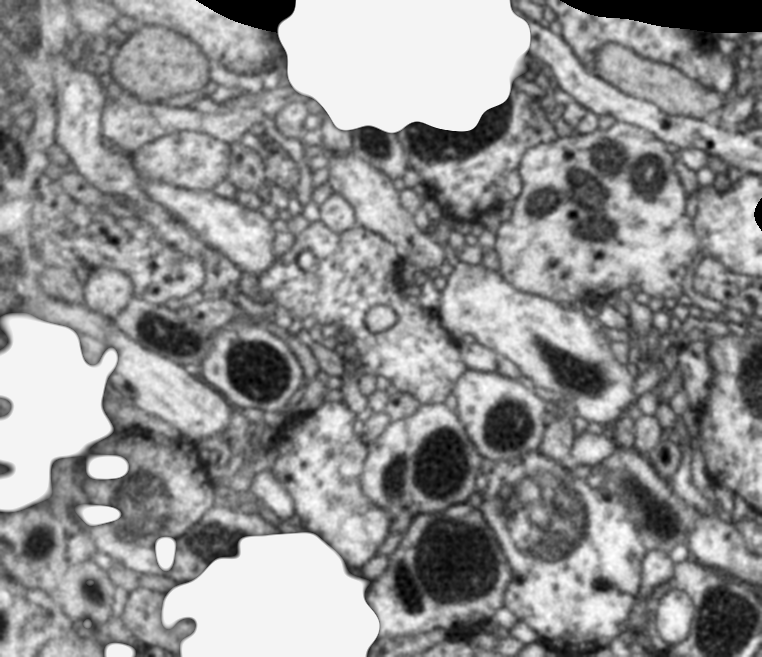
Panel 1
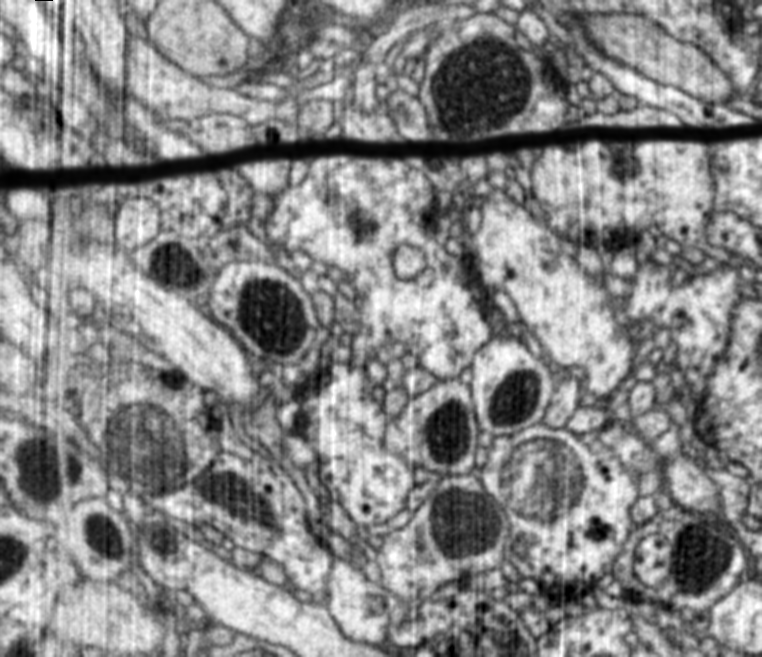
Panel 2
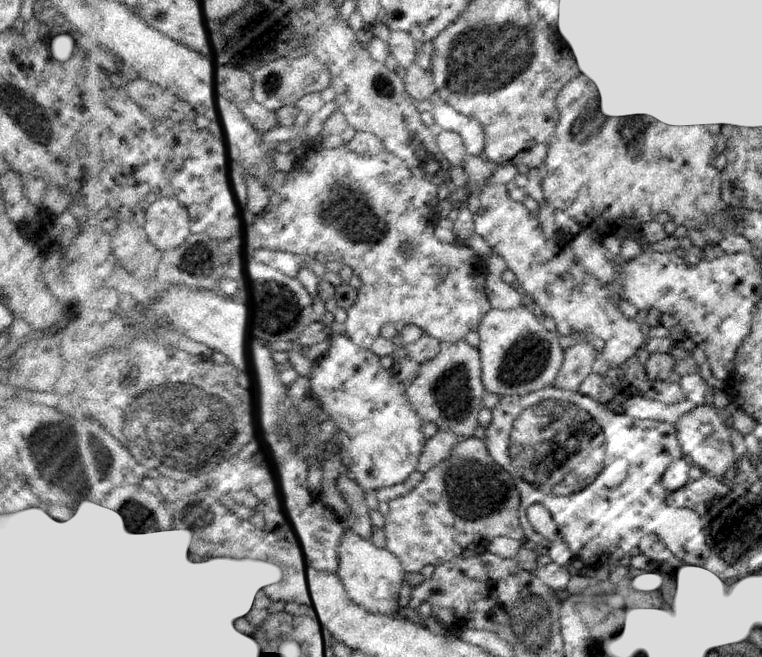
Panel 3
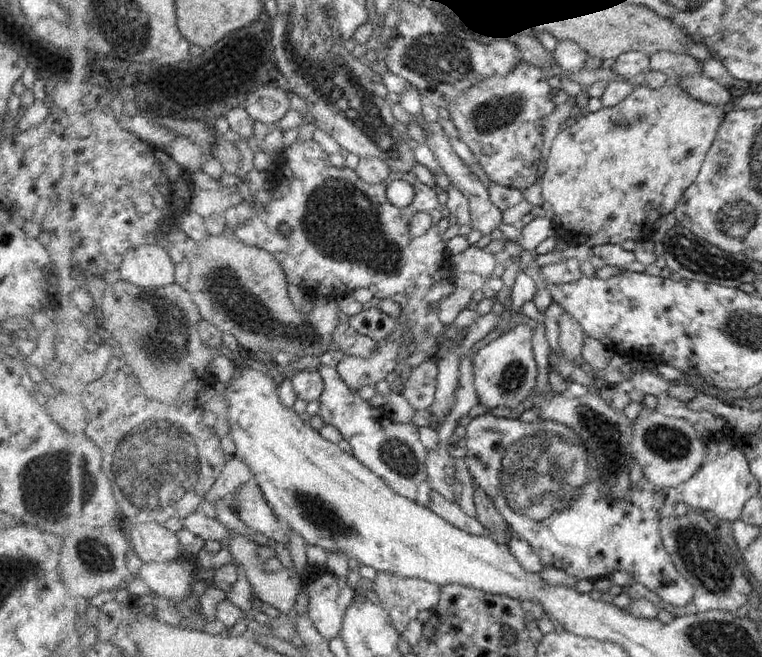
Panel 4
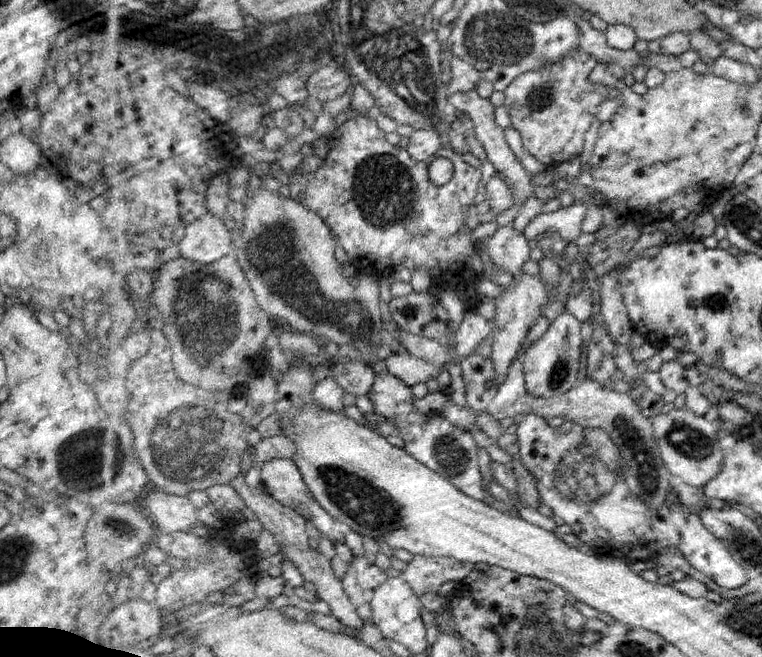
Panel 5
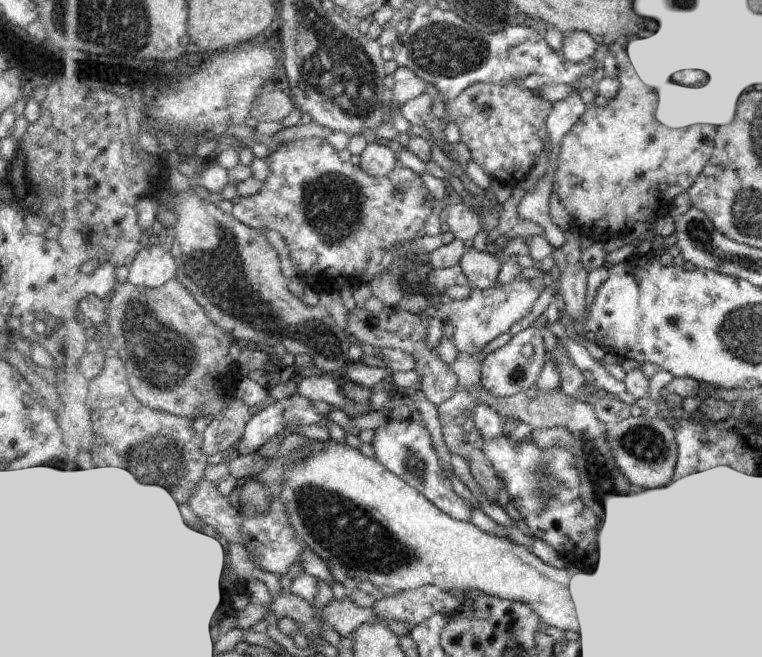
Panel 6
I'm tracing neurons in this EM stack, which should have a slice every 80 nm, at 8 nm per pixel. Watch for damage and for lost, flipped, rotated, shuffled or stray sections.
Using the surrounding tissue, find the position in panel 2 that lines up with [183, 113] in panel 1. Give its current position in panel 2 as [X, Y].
[216, 92]

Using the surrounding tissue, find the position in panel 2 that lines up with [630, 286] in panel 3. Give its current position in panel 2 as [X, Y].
[621, 303]

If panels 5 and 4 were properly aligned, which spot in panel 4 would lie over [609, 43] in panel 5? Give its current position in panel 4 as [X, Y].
[566, 61]

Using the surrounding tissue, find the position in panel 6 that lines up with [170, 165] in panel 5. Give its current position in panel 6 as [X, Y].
[119, 196]

